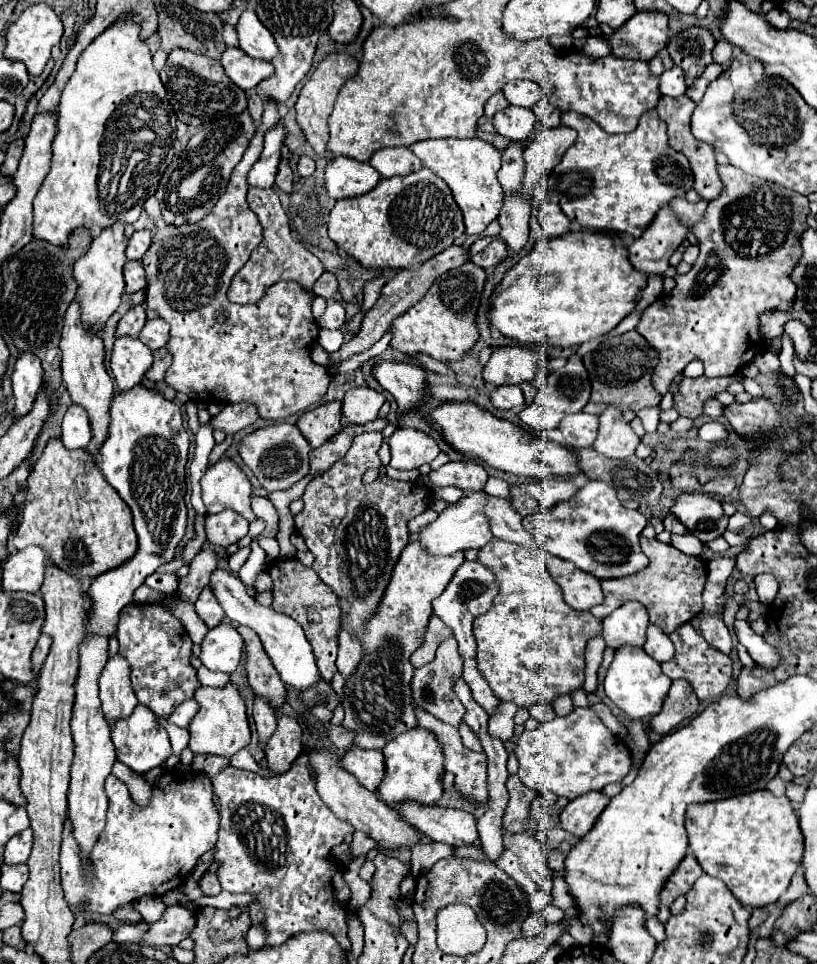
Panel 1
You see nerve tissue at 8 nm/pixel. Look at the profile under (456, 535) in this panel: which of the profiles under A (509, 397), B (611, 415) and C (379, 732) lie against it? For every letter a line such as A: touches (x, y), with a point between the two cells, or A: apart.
A: apart
B: apart
C: touches (435, 554)

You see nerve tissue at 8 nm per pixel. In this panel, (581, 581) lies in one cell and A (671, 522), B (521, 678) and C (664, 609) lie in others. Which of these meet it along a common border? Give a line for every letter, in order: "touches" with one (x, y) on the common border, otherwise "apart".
A: apart
B: touches (565, 600)
C: touches (603, 595)

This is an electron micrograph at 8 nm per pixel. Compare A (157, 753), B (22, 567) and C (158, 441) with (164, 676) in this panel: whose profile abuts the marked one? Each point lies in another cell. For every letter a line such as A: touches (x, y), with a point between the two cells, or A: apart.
A: touches (149, 709)
B: apart
C: touches (119, 617)

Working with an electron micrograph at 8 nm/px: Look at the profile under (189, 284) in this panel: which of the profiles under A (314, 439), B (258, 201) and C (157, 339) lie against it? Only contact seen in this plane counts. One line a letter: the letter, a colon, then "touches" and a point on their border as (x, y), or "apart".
A: touches (306, 410)
B: touches (250, 257)
C: touches (169, 329)

